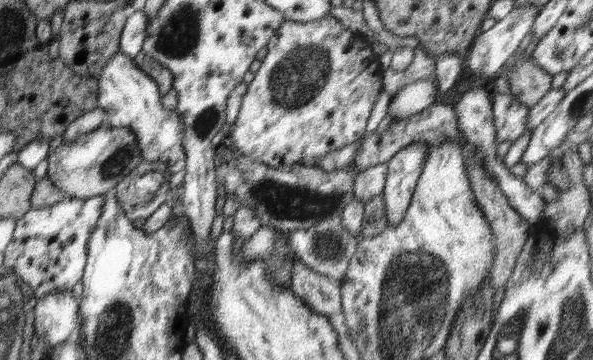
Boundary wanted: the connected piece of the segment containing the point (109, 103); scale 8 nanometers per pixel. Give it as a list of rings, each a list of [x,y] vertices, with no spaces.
[[[117,52],[104,65],[100,78],[98,79],[98,84],[97,106],[105,112],[104,126],[129,128],[136,135],[143,161],[165,163],[165,170],[170,175],[175,175],[176,172],[185,169],[186,154],[182,147],[183,132],[185,129],[184,123],[175,110],[168,110],[162,106],[162,94],[155,80],[152,80],[145,72],[142,72],[135,65],[132,58],[121,52]]]

